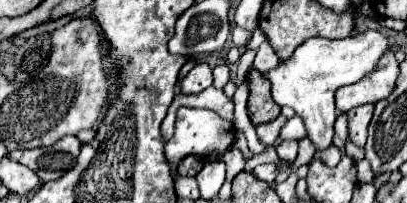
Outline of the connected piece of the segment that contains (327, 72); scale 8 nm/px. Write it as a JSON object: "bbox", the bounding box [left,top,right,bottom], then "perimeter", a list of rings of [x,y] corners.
{"bbox":[267,30,391,152],"perimeter":[[[365,30],[355,36],[329,40],[309,38],[305,40],[289,60],[281,62],[275,70],[267,72],[273,86],[273,100],[279,106],[291,106],[305,122],[307,138],[313,142],[317,152],[327,150],[333,144],[333,126],[337,120],[335,92],[341,86],[355,84],[377,70],[381,56],[391,50],[391,36],[379,30]]]}

